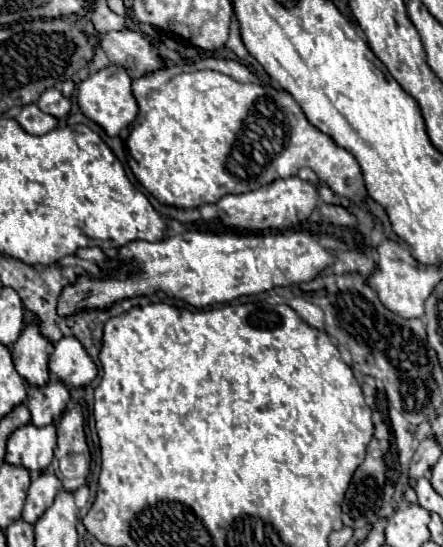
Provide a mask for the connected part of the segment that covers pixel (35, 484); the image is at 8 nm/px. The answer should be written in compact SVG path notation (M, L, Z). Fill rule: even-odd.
M42 471L42 473L32 475L32 485L28 489L28 497L26 497L22 517L26 521L36 523L38 517L44 513L44 509L48 509L48 505L52 505L54 497L60 489L62 489L62 483L54 473Z

